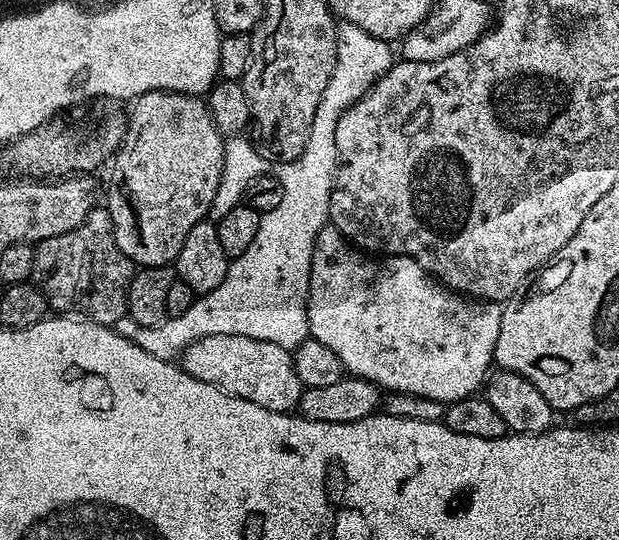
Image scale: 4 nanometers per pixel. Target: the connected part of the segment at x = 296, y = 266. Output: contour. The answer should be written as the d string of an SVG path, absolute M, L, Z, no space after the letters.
M341 21L337 25L336 65L328 86L324 90L320 104L316 108L316 117L312 120L310 131L304 135L306 147L295 162L286 162L280 169L284 196L276 208L262 215L260 228L256 228L256 236L252 244L248 244L245 252L233 259L228 268L228 276L224 276L224 284L220 288L212 288L212 292L201 295L200 300L194 301L188 312L180 312L180 316L166 317L158 326L141 326L136 320L124 317L116 320L112 329L124 340L132 340L144 352L152 352L165 362L174 362L176 356L190 347L197 338L204 336L246 336L252 340L268 340L272 344L280 344L280 348L293 352L304 339L310 337L308 324L308 292L310 291L310 269L312 268L312 252L316 236L327 225L330 216L330 197L332 182L338 171L338 153L336 152L336 124L340 116L352 103L360 99L374 85L380 75L386 74L394 63L391 43L380 40L362 28L357 28L351 22Z

